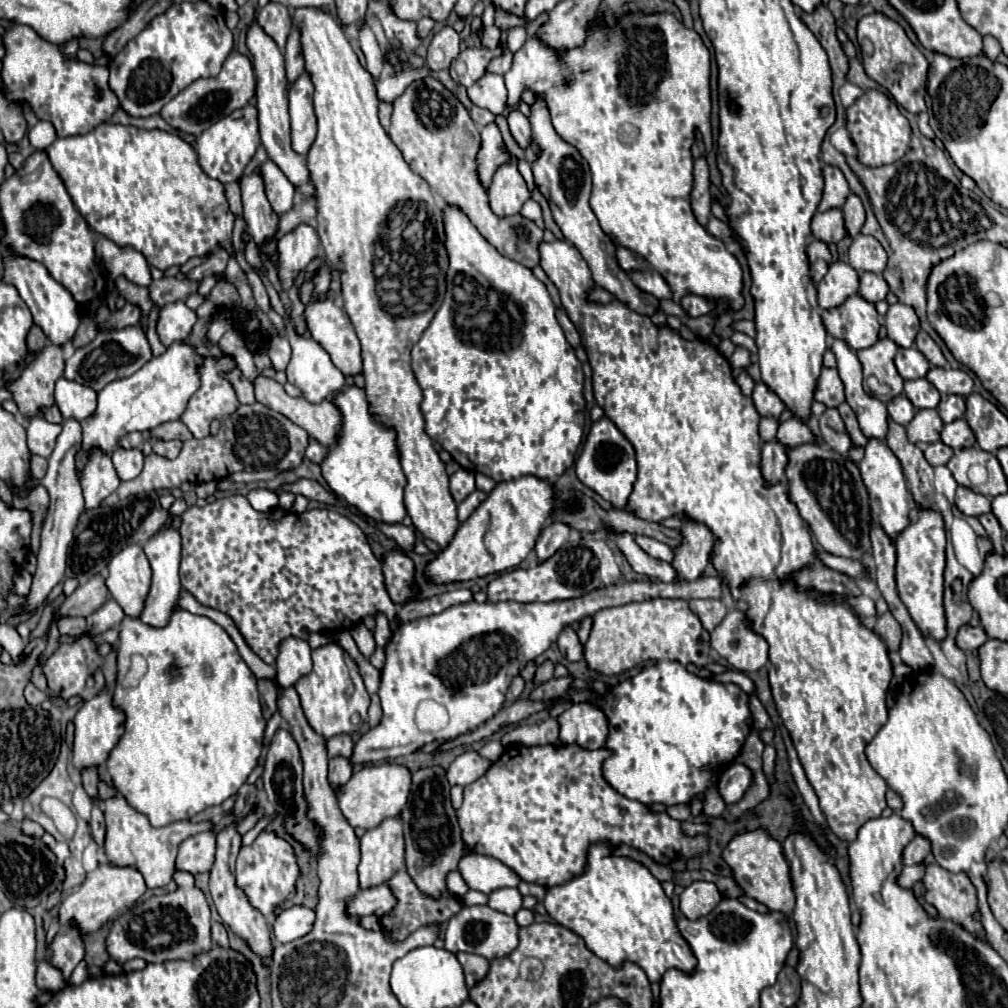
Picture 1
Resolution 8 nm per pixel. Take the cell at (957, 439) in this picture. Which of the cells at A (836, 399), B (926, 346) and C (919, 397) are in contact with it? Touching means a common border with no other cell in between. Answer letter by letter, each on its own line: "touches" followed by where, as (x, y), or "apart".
A: apart
B: apart
C: apart

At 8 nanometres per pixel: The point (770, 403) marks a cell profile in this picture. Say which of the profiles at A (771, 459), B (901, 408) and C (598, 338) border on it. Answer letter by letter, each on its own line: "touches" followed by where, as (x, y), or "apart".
A: apart
B: apart
C: touches (754, 407)

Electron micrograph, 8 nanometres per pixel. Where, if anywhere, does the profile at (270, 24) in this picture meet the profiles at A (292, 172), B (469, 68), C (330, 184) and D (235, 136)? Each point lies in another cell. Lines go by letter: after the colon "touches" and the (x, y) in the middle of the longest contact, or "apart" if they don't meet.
A: touches (268, 34)
B: apart
C: touches (292, 18)
D: apart

